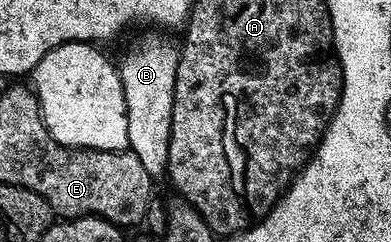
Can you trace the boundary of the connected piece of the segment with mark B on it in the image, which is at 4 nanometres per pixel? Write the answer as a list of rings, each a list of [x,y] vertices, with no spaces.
[[[148,30],[148,33],[138,37],[125,50],[124,57],[118,60],[128,115],[128,148],[138,154],[142,166],[146,166],[153,178],[163,177],[168,167],[174,90],[180,61],[177,41],[172,41],[168,36],[171,35],[160,30]]]

